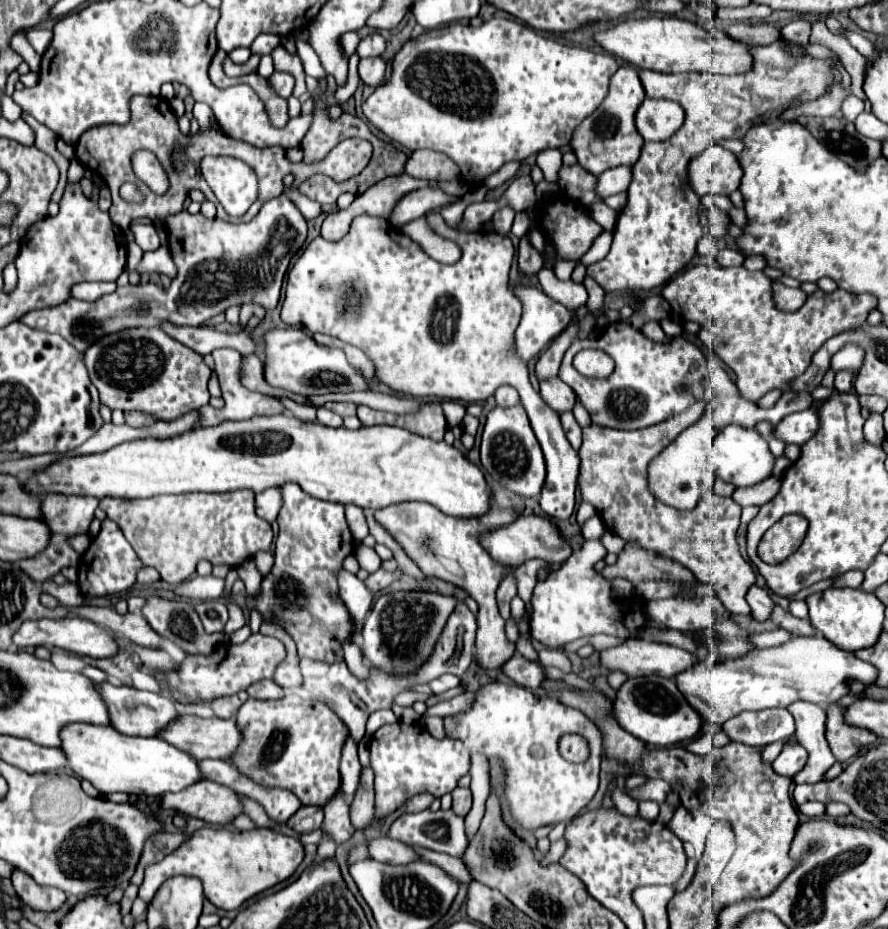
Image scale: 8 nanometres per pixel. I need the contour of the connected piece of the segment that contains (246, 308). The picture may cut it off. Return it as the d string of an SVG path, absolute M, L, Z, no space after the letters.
M245 303L245 305L241 307L241 319L239 319L239 325L245 327L251 315L257 315L259 319L263 319L263 317L265 317L265 309L261 307L261 305L255 305L255 303Z

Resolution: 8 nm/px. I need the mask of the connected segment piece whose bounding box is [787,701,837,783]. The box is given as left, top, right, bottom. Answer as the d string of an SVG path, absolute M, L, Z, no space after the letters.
M797 701L787 707L789 713L795 717L795 737L809 753L807 765L793 779L795 783L817 783L823 779L825 771L828 771L833 763L837 763L825 741L826 708L809 701Z

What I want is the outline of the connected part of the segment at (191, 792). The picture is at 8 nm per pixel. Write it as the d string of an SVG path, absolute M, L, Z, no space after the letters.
M199 781L199 785L191 785L183 793L165 793L163 807L215 825L231 825L235 817L245 813L243 799L233 789L215 781Z

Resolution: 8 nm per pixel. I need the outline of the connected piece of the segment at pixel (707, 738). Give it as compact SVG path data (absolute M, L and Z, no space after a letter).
M703 735L703 737L699 737L699 739L693 739L689 745L687 745L687 749L691 751L691 753L695 753L695 755L709 755L711 753L711 749L713 749L713 741L711 741L711 735Z

